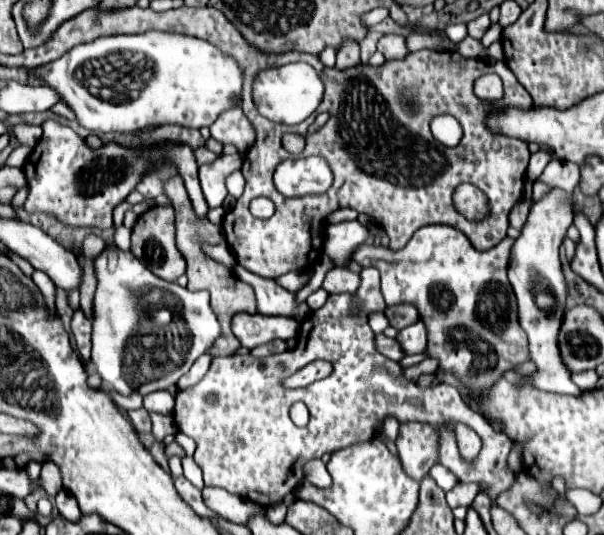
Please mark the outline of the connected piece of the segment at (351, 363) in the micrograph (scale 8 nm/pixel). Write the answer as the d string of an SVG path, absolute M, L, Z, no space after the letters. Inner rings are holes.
M375 267L361 271L357 295L367 301L357 317L349 313L349 293L329 295L327 303L301 323L295 349L267 359L255 359L251 355L213 357L207 375L197 385L175 395L173 419L177 429L197 443L193 459L203 471L205 485L221 487L263 507L277 505L303 483L305 463L319 459L323 453L371 441L379 423L387 417L395 417L401 423L419 421L437 427L439 463L461 483L479 483L481 493L491 499L511 489L517 479L517 473L507 465L513 441L495 431L479 413L471 411L455 387L443 383L421 387L403 375L399 363L383 357L375 349L375 333L369 327L369 315L381 313L387 307L379 291L379 271L375 271ZM315 359L333 363L333 373L327 379L315 381L303 389L283 389L279 385L283 377L293 375ZM209 395L215 397L215 403L207 401ZM295 401L303 401L311 413L307 427L297 427L289 419L289 409ZM455 423L469 425L483 439L487 451L479 455L479 469L469 469L469 465L459 459L453 433Z

